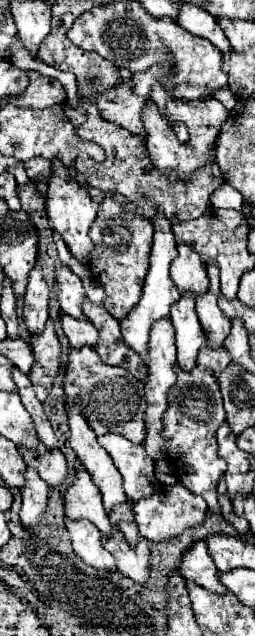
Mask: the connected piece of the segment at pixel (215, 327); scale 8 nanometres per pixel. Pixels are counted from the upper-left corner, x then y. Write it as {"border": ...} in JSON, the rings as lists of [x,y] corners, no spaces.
{"border":[[[211,262],[207,266],[209,274],[209,292],[201,298],[197,298],[197,316],[199,322],[213,346],[223,346],[225,338],[229,336],[231,322],[225,318],[225,314],[219,310],[217,300],[219,300],[219,270],[217,264]]]}

